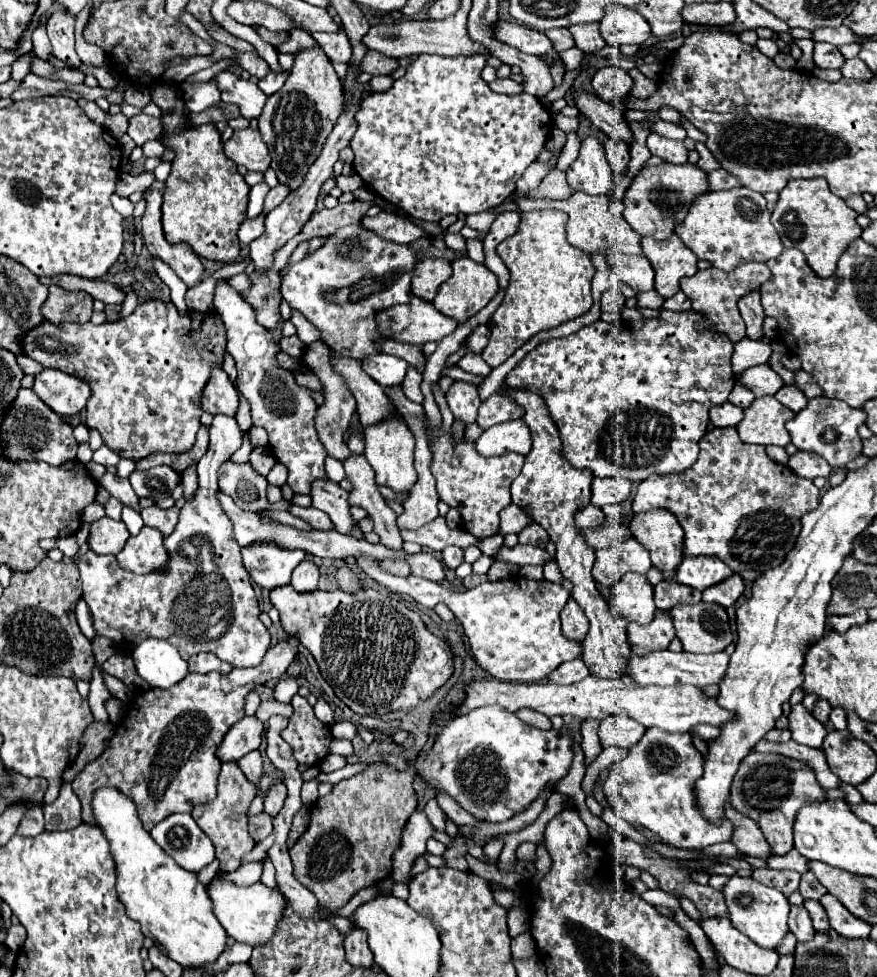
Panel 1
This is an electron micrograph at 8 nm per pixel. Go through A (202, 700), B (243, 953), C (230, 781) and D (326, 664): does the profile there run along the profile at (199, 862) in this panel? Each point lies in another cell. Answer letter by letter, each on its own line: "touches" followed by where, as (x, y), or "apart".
A: touches (168, 816)
B: apart
C: touches (204, 833)
D: apart

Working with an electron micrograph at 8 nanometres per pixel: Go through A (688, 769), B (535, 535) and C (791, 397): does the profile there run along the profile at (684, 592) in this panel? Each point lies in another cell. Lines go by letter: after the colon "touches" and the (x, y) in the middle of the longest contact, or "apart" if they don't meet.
A: apart
B: apart
C: apart

